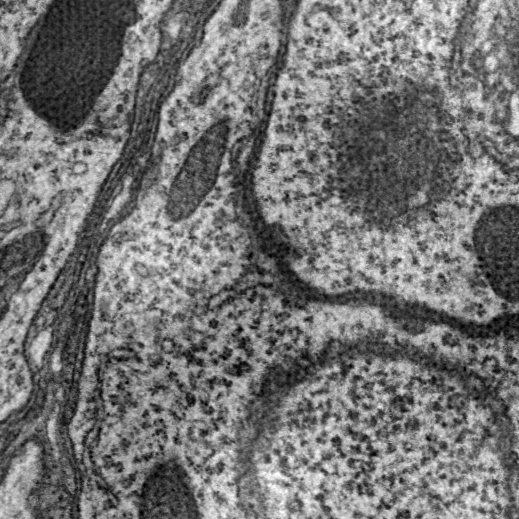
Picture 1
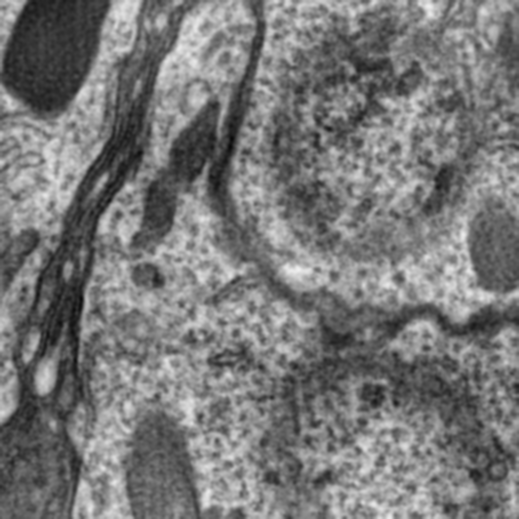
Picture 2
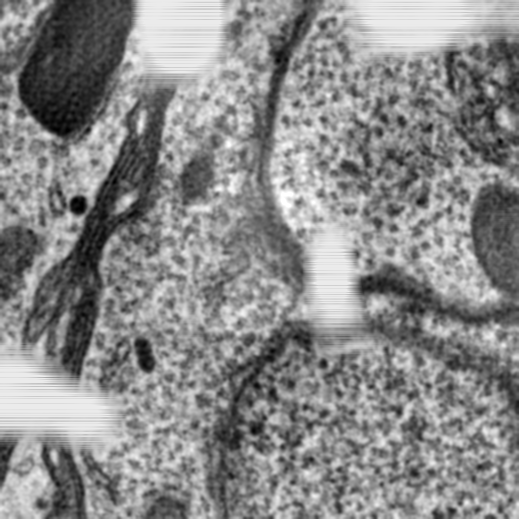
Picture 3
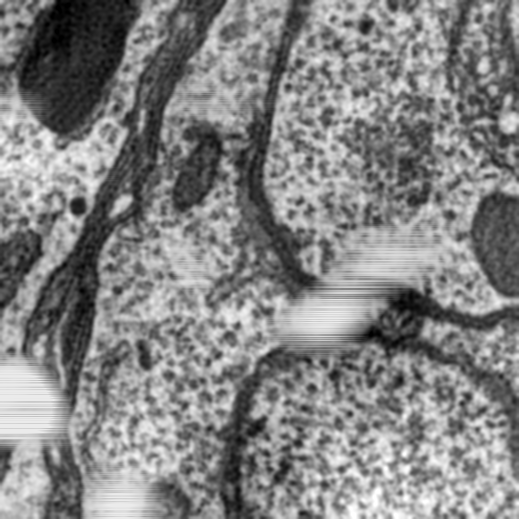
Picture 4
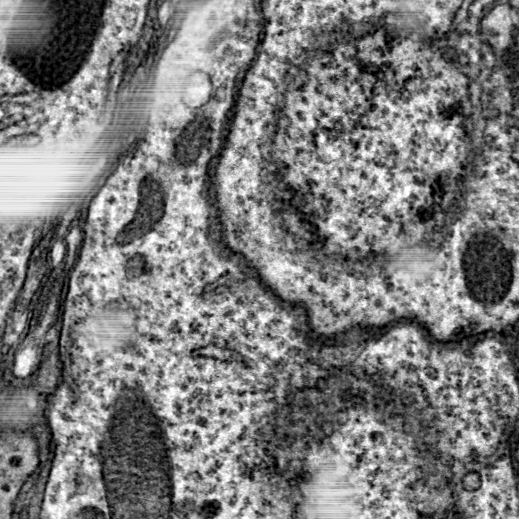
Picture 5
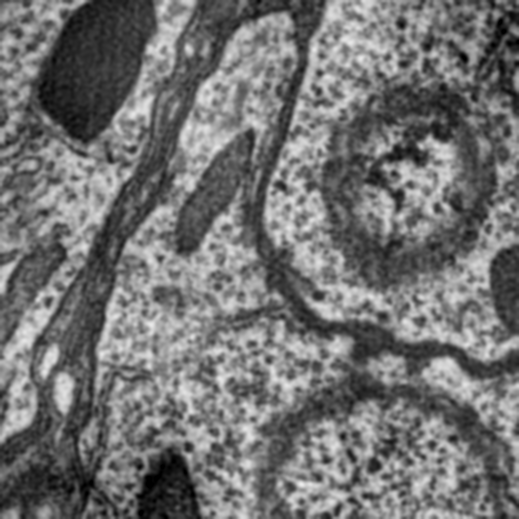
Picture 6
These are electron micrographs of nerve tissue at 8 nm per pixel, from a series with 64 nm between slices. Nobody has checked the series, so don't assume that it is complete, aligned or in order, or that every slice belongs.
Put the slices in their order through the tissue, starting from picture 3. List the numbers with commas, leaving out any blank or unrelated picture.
3, 4, 1, 6, 2, 5

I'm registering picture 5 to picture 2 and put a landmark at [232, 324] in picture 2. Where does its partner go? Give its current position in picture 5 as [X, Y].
[218, 317]

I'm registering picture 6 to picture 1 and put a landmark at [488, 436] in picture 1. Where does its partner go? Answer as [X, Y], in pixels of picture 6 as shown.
[493, 467]

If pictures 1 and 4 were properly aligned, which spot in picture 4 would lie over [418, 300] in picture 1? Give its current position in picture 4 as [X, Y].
[418, 300]

